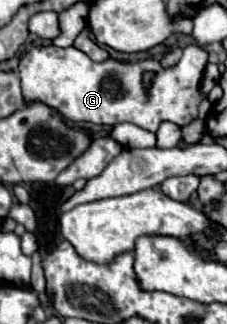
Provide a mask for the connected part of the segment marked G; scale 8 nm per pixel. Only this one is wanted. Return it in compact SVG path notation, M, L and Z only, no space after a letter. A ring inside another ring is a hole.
M195 43L185 47L179 63L173 67L163 67L155 59L145 59L139 63L105 59L95 63L75 47L59 49L47 45L27 51L21 57L17 71L21 75L23 97L27 103L41 101L75 123L89 121L97 125L117 125L127 121L155 133L163 121L185 127L199 117L199 103L205 99L201 81L207 63L207 51ZM147 71L155 73L149 85L143 83L143 73Z

